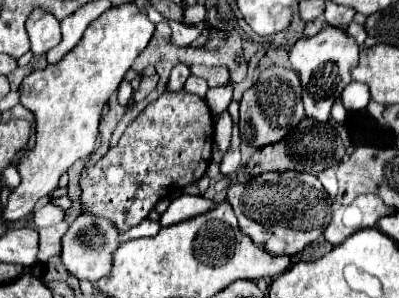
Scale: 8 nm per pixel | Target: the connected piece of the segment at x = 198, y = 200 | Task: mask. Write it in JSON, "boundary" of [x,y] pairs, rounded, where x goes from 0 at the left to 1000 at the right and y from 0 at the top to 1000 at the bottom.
{"boundary":[[[451,651],[441,658],[421,705],[401,725],[401,752],[406,758],[431,758],[431,752],[446,752],[456,738],[471,738],[471,732],[486,732],[496,718],[511,718],[521,711],[526,698],[536,698],[541,685],[531,671],[516,671],[506,658],[471,658],[471,651]]]}

